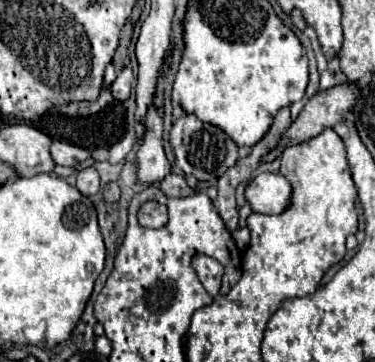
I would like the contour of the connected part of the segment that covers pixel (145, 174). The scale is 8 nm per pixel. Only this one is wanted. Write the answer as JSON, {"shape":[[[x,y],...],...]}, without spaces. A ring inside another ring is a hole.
{"shape":[[[156,106],[150,108],[144,124],[146,124],[146,134],[142,138],[136,160],[138,180],[152,184],[152,182],[160,182],[172,170],[162,148],[162,110]]]}

